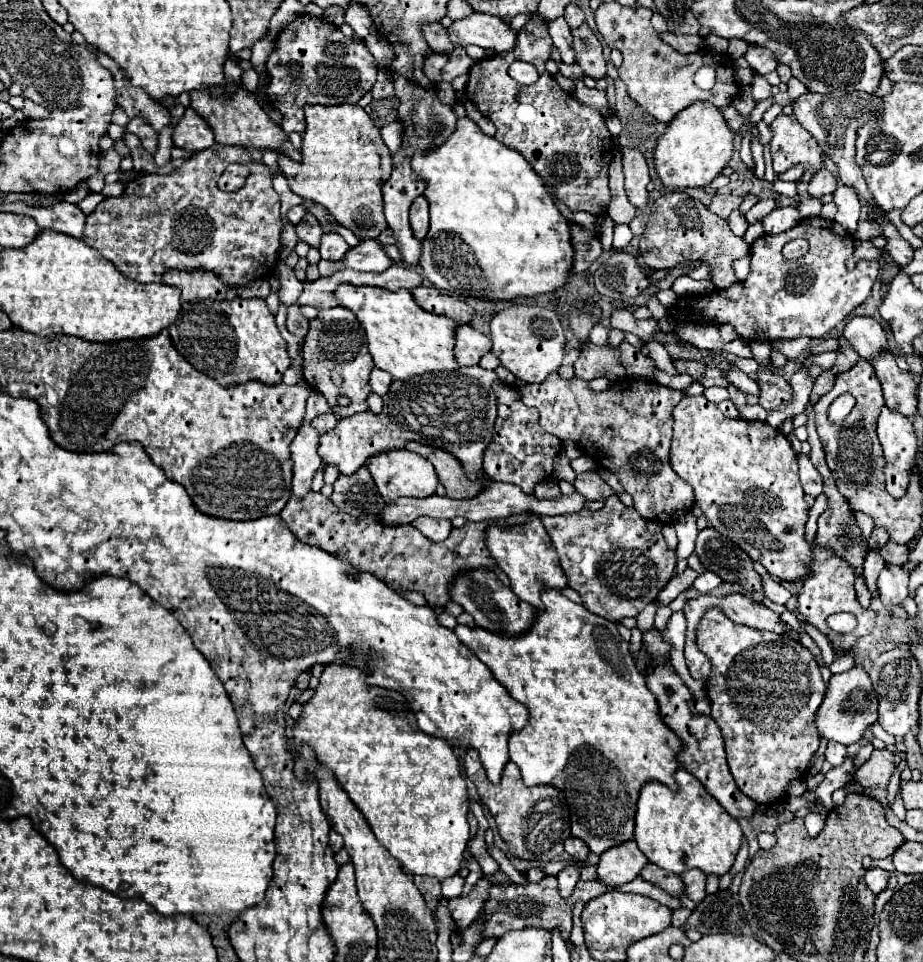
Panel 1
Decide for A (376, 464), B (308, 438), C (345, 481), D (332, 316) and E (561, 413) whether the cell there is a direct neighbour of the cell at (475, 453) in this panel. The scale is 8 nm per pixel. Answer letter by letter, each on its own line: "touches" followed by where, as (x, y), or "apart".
A: touches (383, 451)
B: touches (317, 448)
C: touches (353, 472)
D: touches (353, 414)
E: apart

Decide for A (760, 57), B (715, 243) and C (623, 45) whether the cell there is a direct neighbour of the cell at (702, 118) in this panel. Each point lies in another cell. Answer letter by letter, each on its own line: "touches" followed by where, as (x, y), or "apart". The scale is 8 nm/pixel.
A: apart
B: touches (675, 189)
C: touches (695, 102)

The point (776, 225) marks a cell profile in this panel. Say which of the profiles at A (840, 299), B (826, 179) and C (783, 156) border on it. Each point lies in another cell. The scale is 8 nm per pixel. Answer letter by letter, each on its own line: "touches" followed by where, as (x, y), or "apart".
A: touches (784, 231)
B: apart
C: apart

